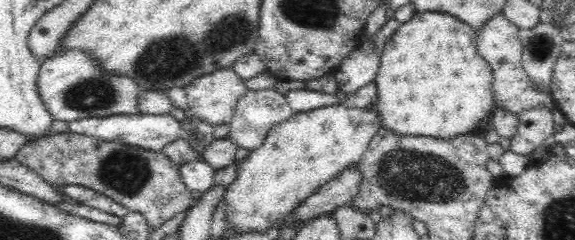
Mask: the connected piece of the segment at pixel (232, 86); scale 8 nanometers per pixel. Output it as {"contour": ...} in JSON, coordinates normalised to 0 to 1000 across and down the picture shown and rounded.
{"contour":[[[402,279],[350,313],[322,367],[329,479],[365,517],[398,517],[412,421],[431,379],[423,333]]]}

